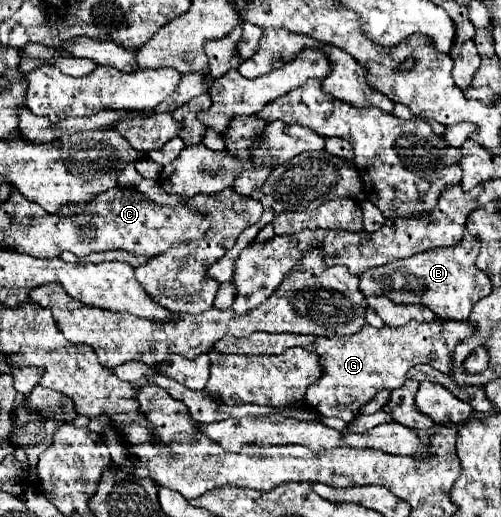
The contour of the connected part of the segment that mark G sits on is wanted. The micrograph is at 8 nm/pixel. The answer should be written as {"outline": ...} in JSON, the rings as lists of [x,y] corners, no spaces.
{"outline":[[[433,320],[433,322],[409,322],[405,326],[383,326],[373,328],[367,326],[355,336],[341,336],[341,338],[319,338],[311,334],[295,336],[295,334],[254,332],[247,338],[225,336],[215,344],[213,350],[221,354],[283,354],[287,348],[301,346],[311,352],[317,352],[323,360],[325,374],[321,380],[315,382],[313,388],[307,388],[305,402],[317,408],[323,416],[337,416],[345,422],[353,420],[359,414],[359,408],[367,404],[377,392],[381,390],[395,390],[403,384],[405,374],[409,368],[417,364],[429,364],[435,370],[449,376],[453,352],[459,342],[469,338],[475,332],[473,322],[455,322],[455,320]]]}

